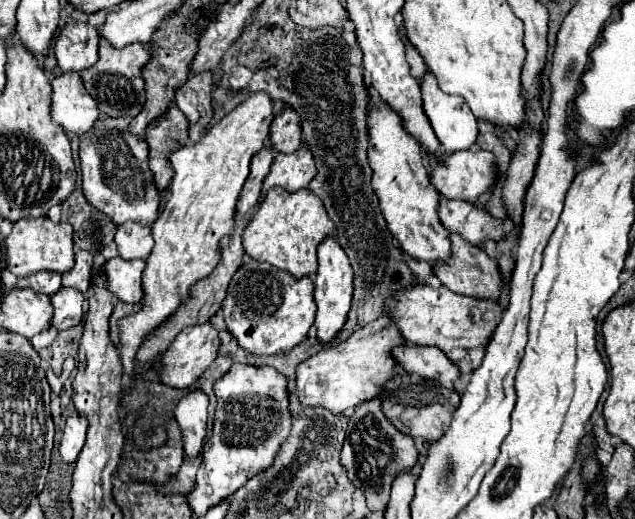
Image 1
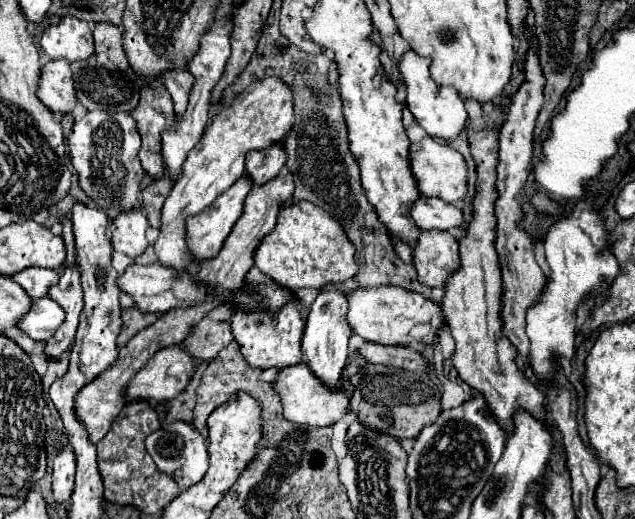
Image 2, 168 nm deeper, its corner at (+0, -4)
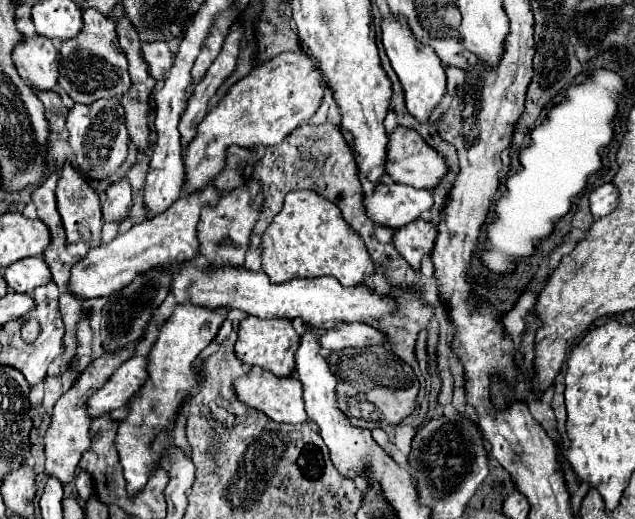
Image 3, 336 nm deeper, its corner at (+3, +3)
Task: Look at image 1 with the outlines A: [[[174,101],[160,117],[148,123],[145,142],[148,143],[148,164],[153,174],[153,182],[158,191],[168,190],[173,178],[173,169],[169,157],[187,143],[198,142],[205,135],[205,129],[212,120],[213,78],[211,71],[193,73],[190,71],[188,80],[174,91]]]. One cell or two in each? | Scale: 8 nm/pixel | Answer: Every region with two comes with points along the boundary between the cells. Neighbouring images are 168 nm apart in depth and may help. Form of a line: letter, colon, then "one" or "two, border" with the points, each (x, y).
A: two, border (174, 101), (186, 118), (188, 139), (190, 141)

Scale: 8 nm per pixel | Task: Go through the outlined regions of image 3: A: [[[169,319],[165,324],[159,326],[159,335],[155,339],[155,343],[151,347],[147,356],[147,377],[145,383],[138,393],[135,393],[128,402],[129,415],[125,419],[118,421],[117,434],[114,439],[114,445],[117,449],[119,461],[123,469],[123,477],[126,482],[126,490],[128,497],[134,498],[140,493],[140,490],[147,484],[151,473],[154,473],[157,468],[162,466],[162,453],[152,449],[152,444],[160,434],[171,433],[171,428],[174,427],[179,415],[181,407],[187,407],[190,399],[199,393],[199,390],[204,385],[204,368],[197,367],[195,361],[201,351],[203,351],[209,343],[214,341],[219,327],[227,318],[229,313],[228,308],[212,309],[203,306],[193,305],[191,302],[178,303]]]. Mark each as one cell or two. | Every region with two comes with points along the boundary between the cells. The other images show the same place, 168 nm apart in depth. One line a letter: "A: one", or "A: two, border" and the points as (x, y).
A: one

